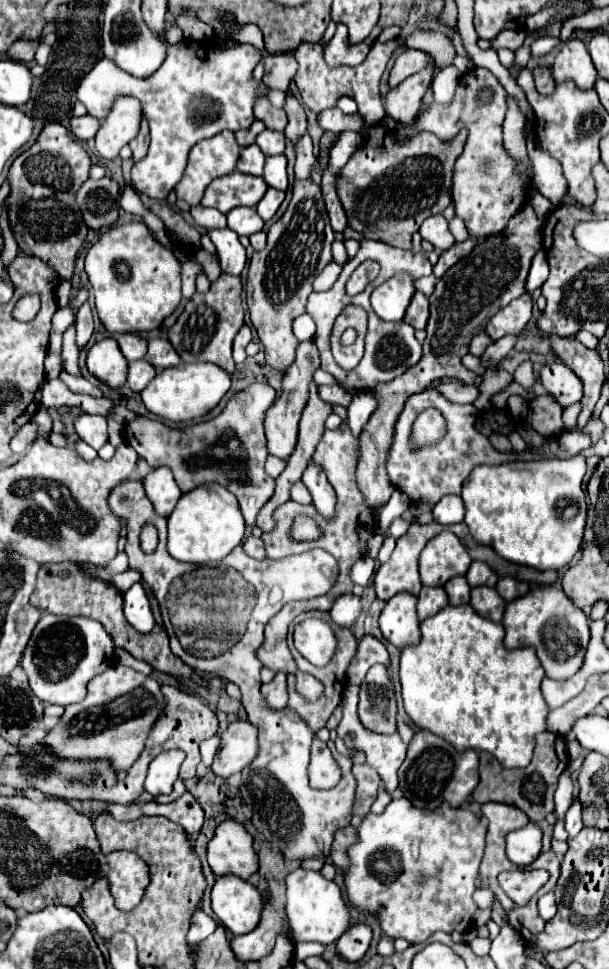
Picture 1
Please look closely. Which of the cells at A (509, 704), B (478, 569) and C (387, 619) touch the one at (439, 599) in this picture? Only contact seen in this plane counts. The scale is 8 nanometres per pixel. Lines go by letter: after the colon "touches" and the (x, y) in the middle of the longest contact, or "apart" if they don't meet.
A: touches (435, 613)
B: apart
C: touches (416, 610)

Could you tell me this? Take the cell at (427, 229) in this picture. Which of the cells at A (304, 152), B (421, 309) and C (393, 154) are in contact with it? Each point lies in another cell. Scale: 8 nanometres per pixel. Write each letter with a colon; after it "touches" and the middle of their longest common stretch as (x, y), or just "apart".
A: apart
B: apart
C: touches (427, 217)

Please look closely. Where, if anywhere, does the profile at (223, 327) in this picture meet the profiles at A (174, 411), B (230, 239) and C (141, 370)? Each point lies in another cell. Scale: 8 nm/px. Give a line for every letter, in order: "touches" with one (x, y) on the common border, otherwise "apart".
A: touches (190, 362)
B: touches (231, 274)
C: apart

